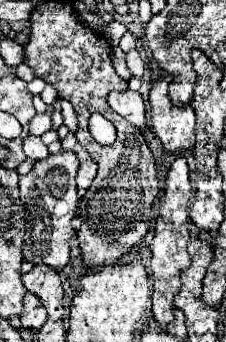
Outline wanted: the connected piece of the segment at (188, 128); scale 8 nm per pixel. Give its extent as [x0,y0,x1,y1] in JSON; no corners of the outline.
[149,75,195,155]

